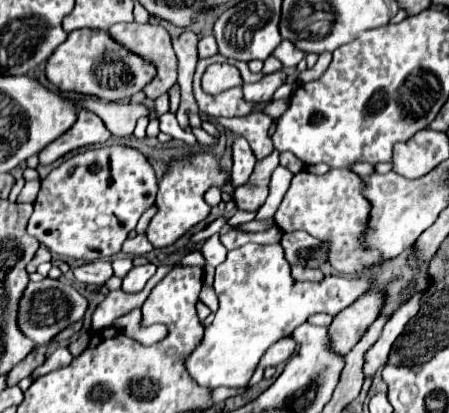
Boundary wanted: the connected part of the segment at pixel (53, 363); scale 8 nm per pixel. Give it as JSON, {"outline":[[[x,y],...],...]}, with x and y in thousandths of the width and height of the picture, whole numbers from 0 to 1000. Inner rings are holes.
{"outline":[[[129,840],[111,864],[102,864],[102,874],[89,889],[80,889],[71,898],[71,918],[85,918],[85,913],[94,913],[94,908],[102,908],[102,903],[111,903],[120,893],[147,889],[147,884],[156,884],[156,874],[160,874],[156,850],[147,840]]]}

